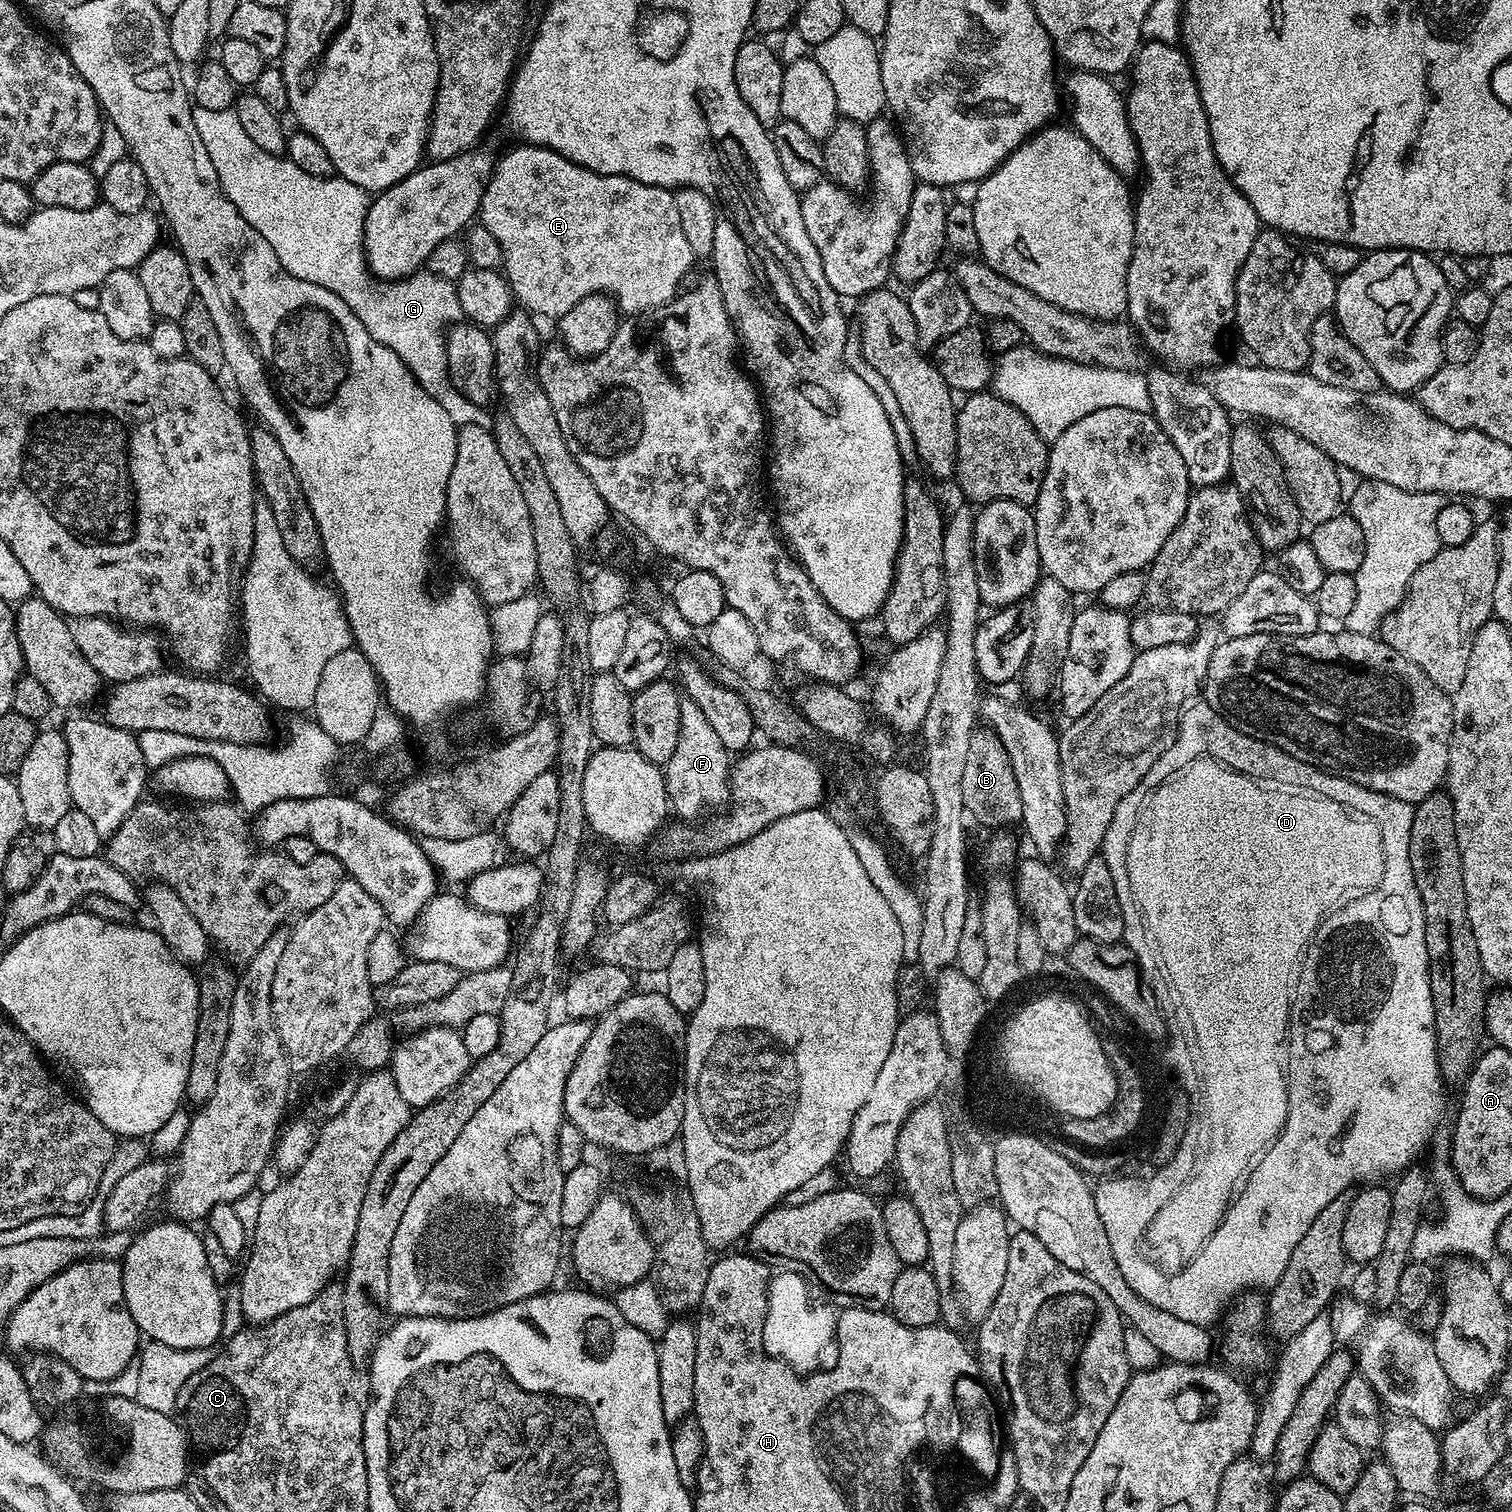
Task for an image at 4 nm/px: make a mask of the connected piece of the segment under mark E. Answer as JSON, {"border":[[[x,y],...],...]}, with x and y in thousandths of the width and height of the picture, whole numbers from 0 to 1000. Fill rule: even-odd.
{"border":[[[345,95],[341,97],[344,98],[337,99],[331,106],[330,104],[327,106],[325,117],[323,119],[320,130],[317,134],[316,146],[317,147],[321,149],[321,152],[324,152],[324,155],[327,155],[327,157],[329,157],[329,161],[332,163],[333,168],[333,182],[336,187],[339,188],[339,196],[343,200],[345,198],[347,201],[345,202],[353,210],[372,210],[377,205],[380,205],[380,202],[382,202],[382,200],[385,200],[385,197],[396,193],[404,196],[407,199],[407,203],[411,207],[421,206],[420,208],[428,208],[432,204],[437,204],[438,201],[443,200],[447,196],[450,192],[451,188],[450,187],[452,187],[452,182],[458,177],[459,170],[456,165],[456,160],[454,158],[454,154],[451,152],[451,146],[448,142],[448,136],[446,134],[446,129],[442,125],[425,122],[413,116],[399,116],[395,114],[391,114],[380,107],[377,107],[372,102],[369,102],[363,98],[357,98],[355,95]]]}

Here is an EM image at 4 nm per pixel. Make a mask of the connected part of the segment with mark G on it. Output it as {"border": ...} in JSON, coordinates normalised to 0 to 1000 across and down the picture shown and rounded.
{"border":[[[130,70],[128,71],[127,75],[128,75],[128,83],[131,83],[131,89],[134,91],[134,95],[136,96],[136,100],[139,102],[139,107],[142,107],[142,112],[144,112],[144,120],[147,123],[149,131],[152,131],[152,134],[155,134],[155,136],[157,136],[160,144],[163,144],[163,147],[165,147],[165,149],[168,152],[171,152],[171,155],[173,155],[173,157],[176,157],[176,160],[179,160],[179,163],[181,163],[181,168],[184,168],[184,173],[187,173],[187,176],[190,180],[200,184],[202,187],[208,187],[210,189],[216,189],[216,192],[224,194],[224,197],[226,197],[226,200],[229,200],[229,202],[231,202],[231,205],[234,205],[234,208],[239,213],[239,216],[242,216],[243,220],[250,226],[253,226],[253,229],[261,231],[261,234],[263,234],[263,237],[266,237],[266,239],[269,239],[269,242],[275,249],[275,252],[280,256],[282,261],[284,261],[288,264],[290,269],[292,269],[292,271],[295,271],[295,275],[300,279],[302,283],[308,281],[316,281],[317,283],[323,284],[325,280],[325,275],[323,274],[323,272],[321,269],[311,267],[308,263],[302,259],[302,257],[299,254],[299,247],[294,230],[295,218],[302,214],[307,209],[307,206],[302,194],[301,187],[282,179],[273,180],[272,183],[268,183],[266,185],[260,185],[259,187],[247,183],[246,179],[243,176],[243,172],[241,169],[241,147],[242,147],[242,142],[243,141],[243,136],[245,134],[244,128],[237,123],[234,123],[234,120],[228,119],[226,116],[220,115],[217,117],[208,117],[200,112],[200,110],[195,108],[193,105],[176,102],[176,99],[171,97],[168,94],[168,91],[165,91],[165,89],[163,89],[160,81],[157,81],[157,75],[153,71],[138,73]]]}

